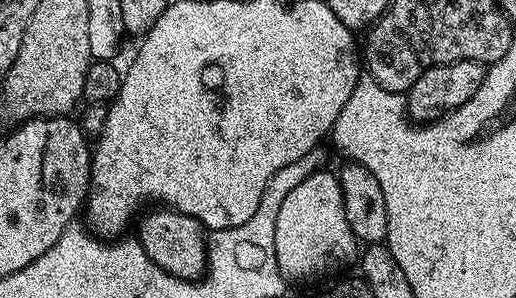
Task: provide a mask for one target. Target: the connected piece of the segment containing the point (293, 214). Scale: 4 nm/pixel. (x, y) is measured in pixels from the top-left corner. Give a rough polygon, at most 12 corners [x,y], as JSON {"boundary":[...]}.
{"boundary":[[333,172],[281,194],[274,246],[287,282],[353,261]]}

